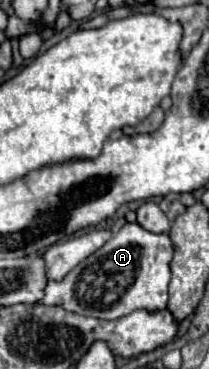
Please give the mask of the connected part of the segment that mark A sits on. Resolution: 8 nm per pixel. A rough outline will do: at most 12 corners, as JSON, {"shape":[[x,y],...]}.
{"shape":[[125,223],[39,303],[95,319],[167,307],[169,235]]}

